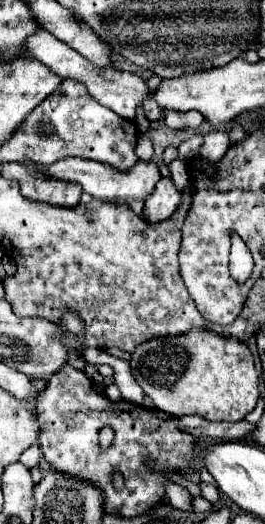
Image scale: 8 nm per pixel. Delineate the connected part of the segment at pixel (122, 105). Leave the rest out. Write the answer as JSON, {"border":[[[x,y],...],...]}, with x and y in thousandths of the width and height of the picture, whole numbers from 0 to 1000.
{"border":[[[143,59],[128,67],[113,67],[106,82],[98,82],[98,97],[113,97],[113,109],[143,113],[151,120],[181,124],[204,139],[219,139],[242,151],[287,151],[302,158],[317,158],[340,174],[340,181],[385,197],[392,204],[423,208],[430,216],[445,216],[460,227],[498,231],[506,227],[506,212],[543,197],[543,189],[566,181],[566,170],[551,162],[551,155],[536,147],[521,147],[513,139],[460,139],[438,132],[400,132],[377,135],[370,128],[355,128],[332,113],[317,113],[294,97],[272,97],[249,82],[219,78],[204,67],[189,67],[181,59]]]}

